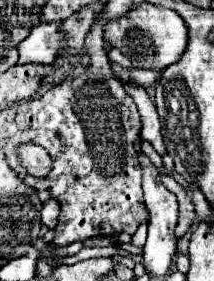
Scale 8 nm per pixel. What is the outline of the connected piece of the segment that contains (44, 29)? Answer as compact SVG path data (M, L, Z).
M44 22L30 32L26 40L22 40L18 52L18 62L38 62L38 64L52 64L58 54L62 52L62 42L66 34L60 30L62 22Z

